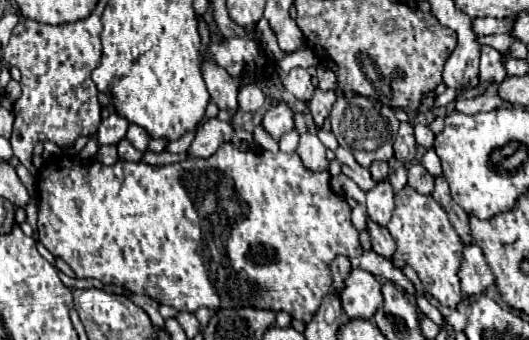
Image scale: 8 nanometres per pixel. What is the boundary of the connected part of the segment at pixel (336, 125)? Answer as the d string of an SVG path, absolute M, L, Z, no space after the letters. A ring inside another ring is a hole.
M338 98L330 110L330 124L332 134L340 142L342 148L350 150L354 158L362 166L370 166L374 160L390 160L394 156L392 144L398 134L400 122L394 116L394 110L390 106L384 106L380 102L374 102L372 98Z

